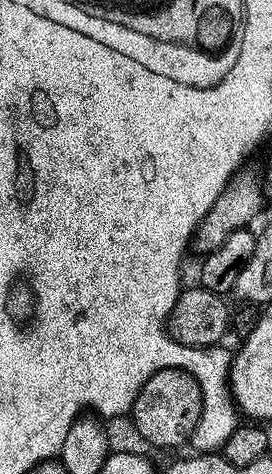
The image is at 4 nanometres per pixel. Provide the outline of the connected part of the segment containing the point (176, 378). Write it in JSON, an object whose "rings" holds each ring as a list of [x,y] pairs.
{"rings":[[[165,368],[148,378],[134,400],[134,428],[150,444],[158,448],[178,448],[189,441],[196,422],[200,422],[202,395],[200,386],[189,372]]]}

